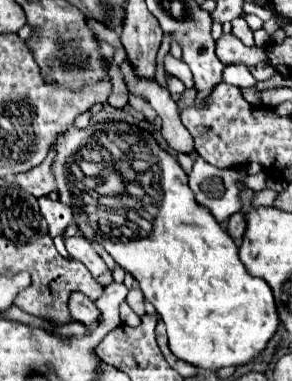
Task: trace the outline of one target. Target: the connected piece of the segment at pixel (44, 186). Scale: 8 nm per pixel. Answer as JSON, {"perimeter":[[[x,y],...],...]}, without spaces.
{"perimeter":[[[48,153],[46,161],[44,161],[40,167],[36,167],[36,169],[32,169],[32,171],[28,171],[28,173],[16,175],[16,183],[18,183],[22,189],[26,189],[28,193],[36,195],[36,197],[48,195],[50,191],[56,191],[54,177],[52,177],[52,173],[50,173],[50,161],[52,161],[52,159],[54,159],[54,153]]]}

